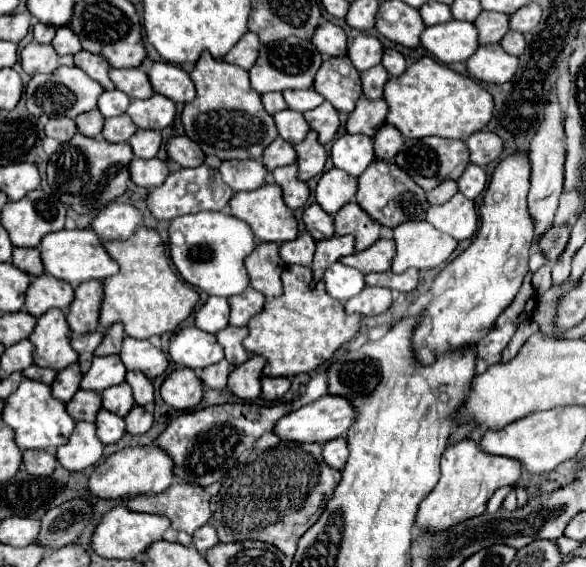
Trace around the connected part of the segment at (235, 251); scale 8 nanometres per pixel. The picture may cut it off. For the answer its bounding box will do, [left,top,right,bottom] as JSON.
[170,212,256,298]

